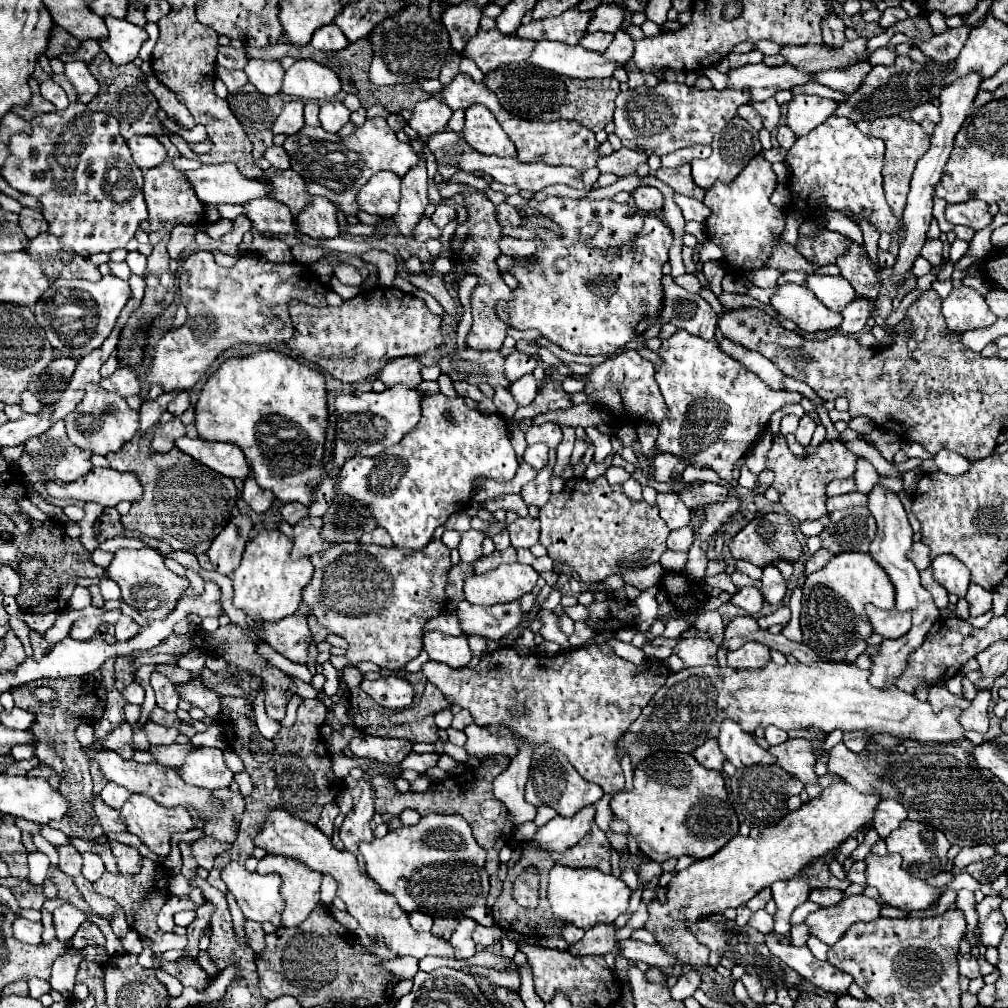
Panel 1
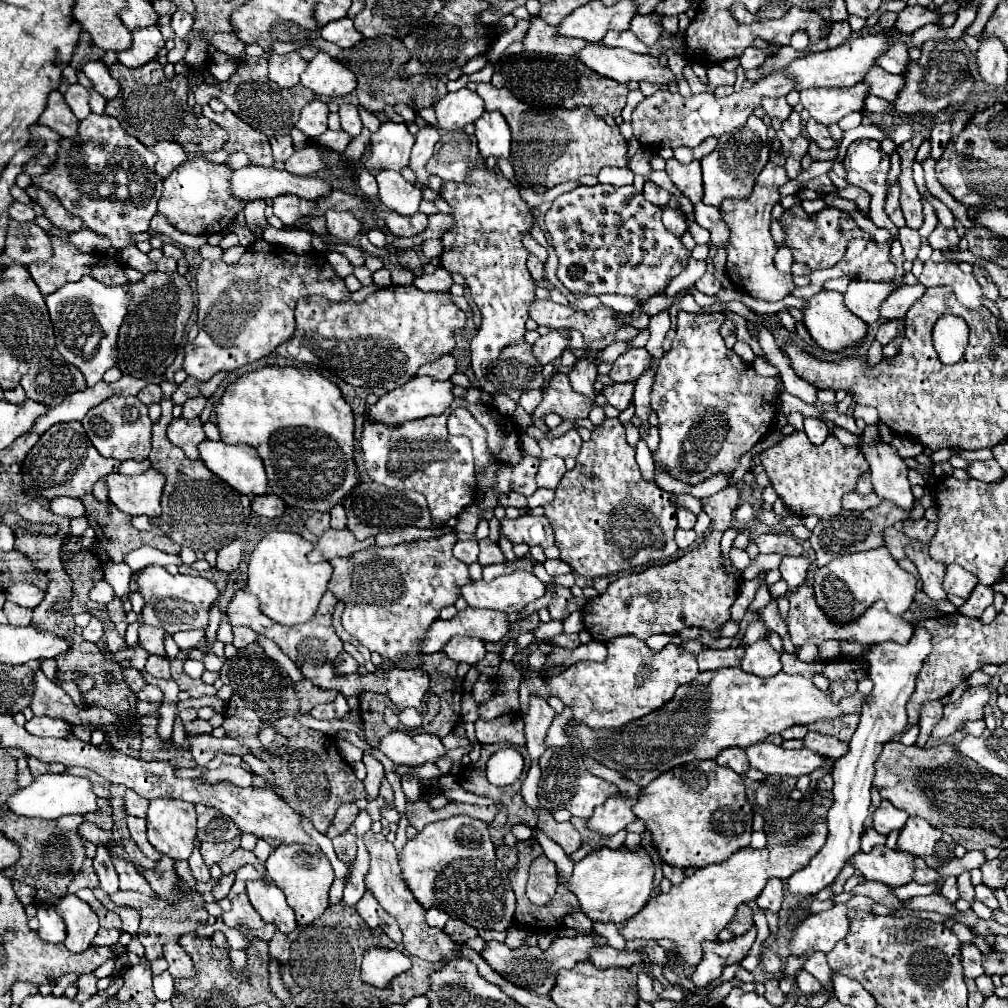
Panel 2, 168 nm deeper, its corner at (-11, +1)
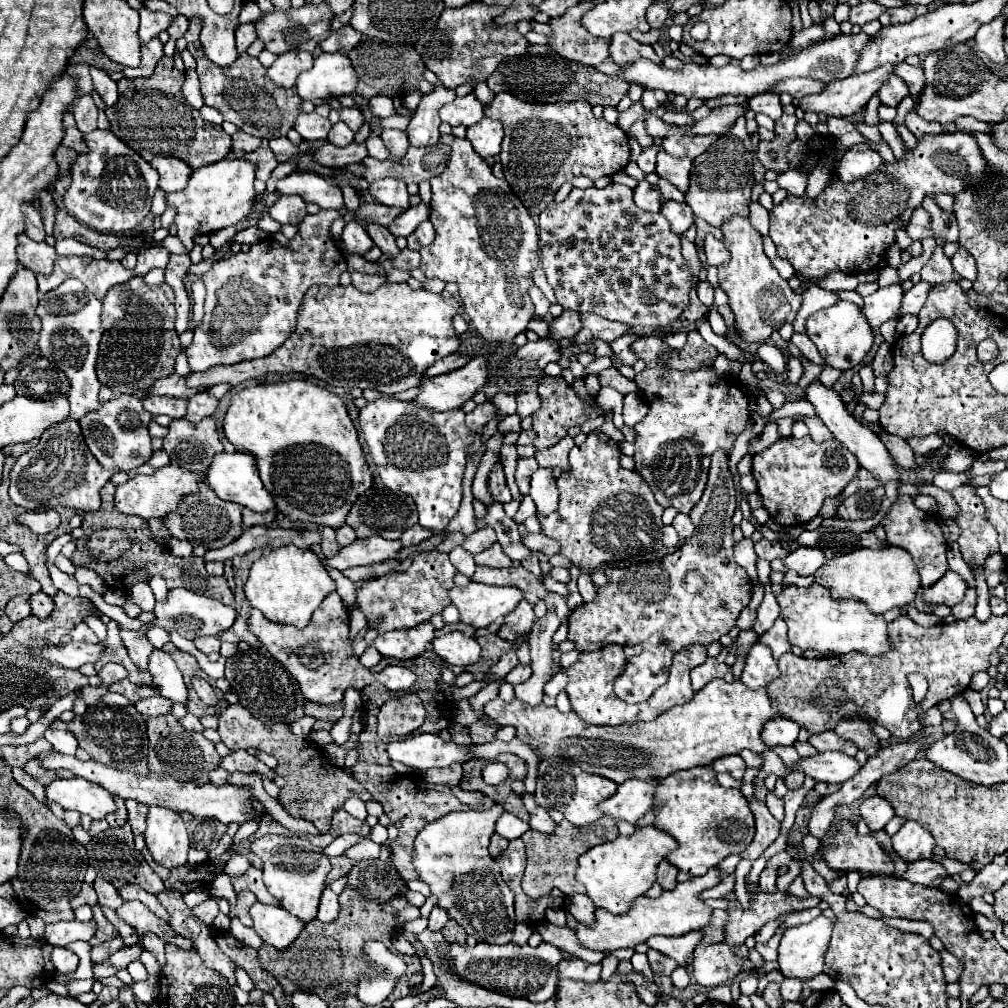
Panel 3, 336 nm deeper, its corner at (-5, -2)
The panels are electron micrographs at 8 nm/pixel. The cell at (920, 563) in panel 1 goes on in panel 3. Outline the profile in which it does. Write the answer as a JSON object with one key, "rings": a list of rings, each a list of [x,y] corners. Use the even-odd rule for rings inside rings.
{"rings":[[[865,531],[861,535],[861,547],[871,547],[871,549],[883,549],[885,543],[877,539],[877,535],[873,531]]]}

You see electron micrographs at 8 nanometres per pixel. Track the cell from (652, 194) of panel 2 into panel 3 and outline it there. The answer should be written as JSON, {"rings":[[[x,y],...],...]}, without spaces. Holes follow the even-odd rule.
{"rings":[[[639,181],[639,185],[635,187],[635,205],[643,211],[659,211],[663,205],[661,191],[653,187],[649,181]]]}

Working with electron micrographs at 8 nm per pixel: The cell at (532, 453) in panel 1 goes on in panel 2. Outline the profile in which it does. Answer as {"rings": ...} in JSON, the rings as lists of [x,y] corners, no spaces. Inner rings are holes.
{"rings":[[[553,456],[549,460],[541,460],[539,472],[537,472],[537,486],[539,488],[557,488],[565,474],[565,464],[561,458]]]}

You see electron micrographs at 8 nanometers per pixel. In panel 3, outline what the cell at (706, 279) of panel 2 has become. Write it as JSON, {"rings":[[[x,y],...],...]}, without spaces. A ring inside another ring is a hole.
{"rings":[[[699,281],[697,295],[699,295],[699,301],[703,305],[713,305],[713,287],[711,287],[709,281]]]}

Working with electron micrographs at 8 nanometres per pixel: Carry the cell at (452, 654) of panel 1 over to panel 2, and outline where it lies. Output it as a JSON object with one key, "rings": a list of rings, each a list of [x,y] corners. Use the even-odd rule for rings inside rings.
{"rings":[[[455,636],[449,640],[443,648],[443,652],[455,660],[455,662],[467,662],[477,664],[485,658],[485,644],[479,638],[467,638],[467,636]]]}

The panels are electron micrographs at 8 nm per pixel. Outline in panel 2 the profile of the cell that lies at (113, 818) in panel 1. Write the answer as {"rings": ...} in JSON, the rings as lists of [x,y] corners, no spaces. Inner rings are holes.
{"rings":[[[129,816],[127,818],[127,826],[129,826],[129,832],[131,832],[131,838],[137,842],[137,846],[141,848],[141,852],[145,854],[145,856],[149,856],[151,860],[155,860],[155,862],[159,862],[159,852],[149,844],[149,840],[147,840],[147,834],[145,834],[145,818],[135,818],[135,816]]]}

